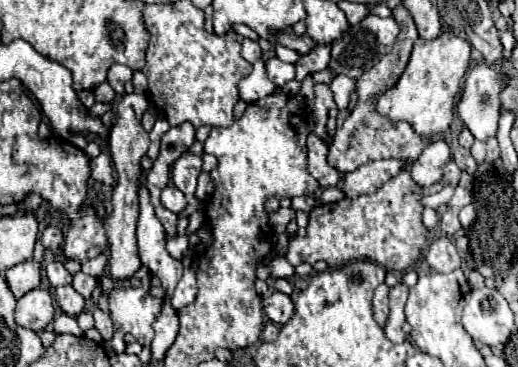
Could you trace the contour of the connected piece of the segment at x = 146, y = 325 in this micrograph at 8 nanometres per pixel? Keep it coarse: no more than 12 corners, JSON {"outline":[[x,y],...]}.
{"outline":[[150,273],[134,277],[138,289],[114,289],[110,309],[114,339],[132,333],[150,347],[162,299],[150,295]]}

